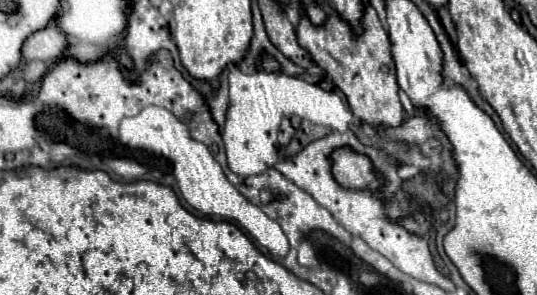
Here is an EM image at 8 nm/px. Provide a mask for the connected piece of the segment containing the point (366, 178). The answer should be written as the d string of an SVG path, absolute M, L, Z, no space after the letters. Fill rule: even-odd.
M340 147L332 153L332 175L344 189L376 189L376 185L380 185L372 161L362 153L352 153L348 147Z

